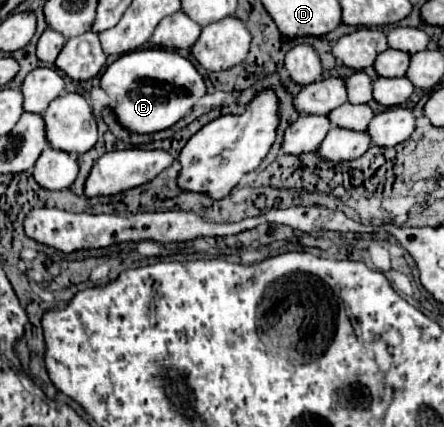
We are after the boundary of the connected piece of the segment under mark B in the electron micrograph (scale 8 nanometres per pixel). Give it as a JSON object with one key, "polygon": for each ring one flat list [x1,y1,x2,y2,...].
{"polygon":[[139,49,121,55,101,75,101,89,113,99,119,123,137,133,155,133,175,125,207,91,195,65,171,49]]}

